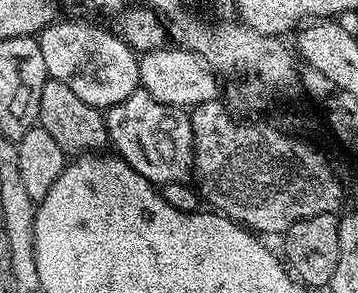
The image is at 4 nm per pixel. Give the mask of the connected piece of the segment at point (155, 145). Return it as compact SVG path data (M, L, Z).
M134 95L122 105L112 105L104 110L105 126L109 129L112 148L122 160L143 179L153 182L154 186L164 187L174 180L181 165L190 164L195 153L195 125L189 122L184 108L174 108L156 102L148 95Z

